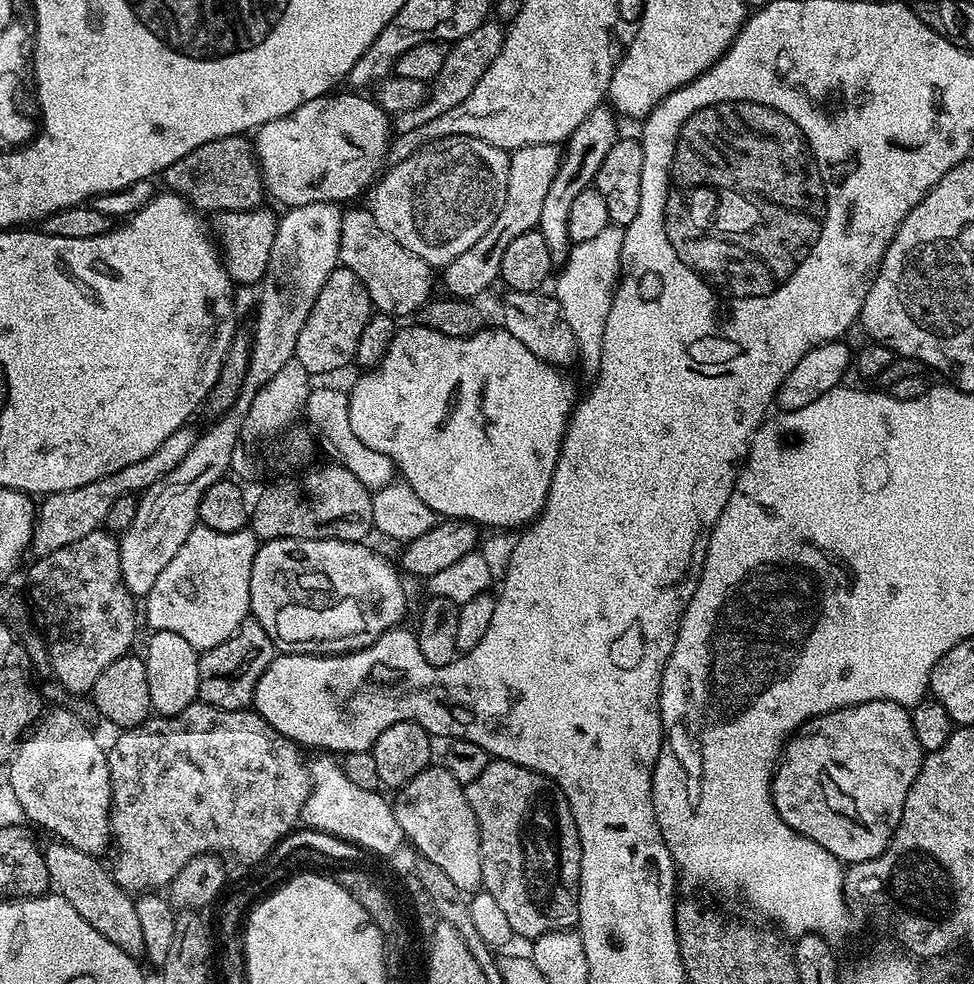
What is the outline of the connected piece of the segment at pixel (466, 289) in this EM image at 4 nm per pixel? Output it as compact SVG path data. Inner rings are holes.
M559 144L522 146L509 155L506 202L502 202L502 210L498 214L498 218L494 218L494 223L490 225L490 230L486 230L486 234L482 234L482 238L478 238L478 242L474 242L474 246L470 246L470 250L466 250L466 254L458 254L458 258L454 258L443 269L444 288L448 291L445 293L449 297L480 298L476 296L482 295L492 283L497 283L500 267L502 266L502 254L506 254L506 246L510 246L510 242L514 242L514 238L533 231L539 225L542 218L542 198L546 198L546 190L550 190L550 182L554 182L554 174L560 165L561 155L562 148Z

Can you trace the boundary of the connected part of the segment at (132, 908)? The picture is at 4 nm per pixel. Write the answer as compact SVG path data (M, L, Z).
M45 843L42 848L51 887L64 896L66 902L70 902L70 906L74 906L74 910L78 910L78 914L82 914L82 918L86 918L86 922L90 922L90 926L94 926L94 930L102 934L102 938L114 942L114 946L118 946L118 950L126 954L143 957L142 925L138 923L135 899L119 888L109 869L105 865L103 868L97 857L66 843L52 843L54 844Z

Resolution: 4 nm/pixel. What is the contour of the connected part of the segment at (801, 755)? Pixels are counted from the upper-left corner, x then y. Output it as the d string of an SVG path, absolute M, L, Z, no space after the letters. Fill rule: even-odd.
M875 700L865 704L855 704L849 708L839 708L821 716L815 716L813 720L807 720L804 727L785 743L784 751L772 774L772 801L782 822L786 822L786 826L790 826L794 830L798 830L798 834L818 842L818 846L822 846L822 850L830 850L830 854L834 854L834 858L838 858L845 865L866 862L870 858L878 858L882 854L882 850L886 850L886 846L902 818L902 810L906 806L906 794L910 794L910 786L914 782L914 778L918 778L925 755L924 748L918 742L917 735L914 734L912 713L902 705L889 700Z

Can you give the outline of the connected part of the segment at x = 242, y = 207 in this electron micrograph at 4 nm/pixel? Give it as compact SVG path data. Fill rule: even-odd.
M241 135L203 143L171 163L162 173L162 180L169 191L183 197L196 211L204 214L248 211L259 207L266 198L253 145Z

